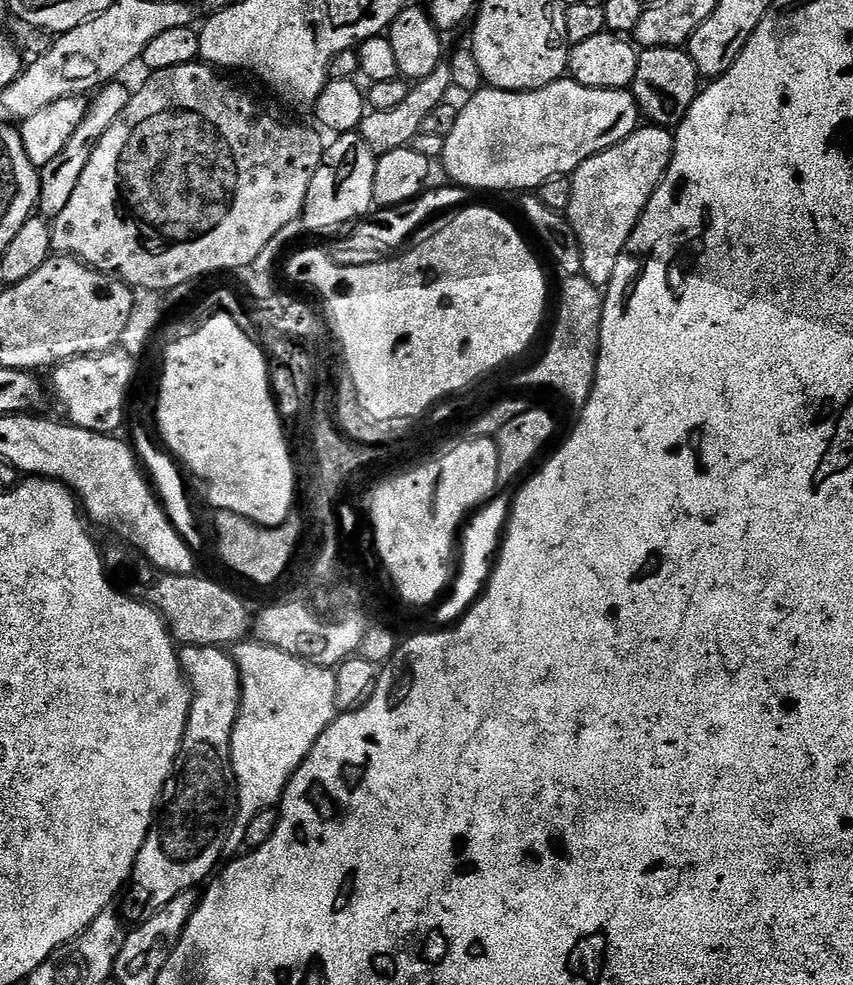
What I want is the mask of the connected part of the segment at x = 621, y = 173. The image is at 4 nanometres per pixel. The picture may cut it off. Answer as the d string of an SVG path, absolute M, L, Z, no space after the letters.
M640 126L622 142L595 152L571 173L572 189L567 218L582 246L582 274L603 289L614 278L614 266L622 258L630 234L638 226L654 190L664 181L672 161L674 136L669 129Z

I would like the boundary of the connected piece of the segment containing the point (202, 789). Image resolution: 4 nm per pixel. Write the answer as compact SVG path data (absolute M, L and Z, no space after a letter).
M185 644L179 649L178 655L180 657L180 668L184 671L184 679L187 680L188 687L192 693L192 705L190 706L190 714L188 715L188 725L182 738L182 746L176 756L176 766L172 770L172 777L166 782L164 793L161 794L160 803L156 809L156 819L153 820L152 829L148 831L146 842L138 854L136 865L132 867L132 879L130 881L130 892L132 888L132 896L125 895L123 897L123 900L125 899L124 912L122 911L123 919L128 922L133 920L131 923L136 926L150 919L158 910L162 910L162 906L166 906L166 902L170 902L173 898L178 898L178 894L193 891L197 886L203 885L217 871L218 865L221 863L220 855L225 855L226 852L228 830L232 827L234 819L233 813L230 811L236 795L236 775L232 769L232 731L236 725L236 720L240 716L240 671L238 670L236 661L232 659L231 655L223 647L215 644L211 644L210 646Z

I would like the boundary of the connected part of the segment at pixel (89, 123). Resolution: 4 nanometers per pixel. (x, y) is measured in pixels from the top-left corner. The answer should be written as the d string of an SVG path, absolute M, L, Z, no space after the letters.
M109 82L91 97L88 113L84 115L84 120L78 126L78 130L74 130L70 142L66 142L66 146L62 146L62 151L56 157L50 158L50 162L46 162L44 168L39 169L39 215L45 218L54 218L58 214L62 214L66 202L70 202L70 194L74 194L75 188L78 187L78 178L82 178L82 170L86 170L86 162L90 162L90 154L94 154L102 134L106 134L106 130L110 130L110 126L114 126L114 122L120 117L122 110L126 110L126 106L132 101L130 88L120 83Z

